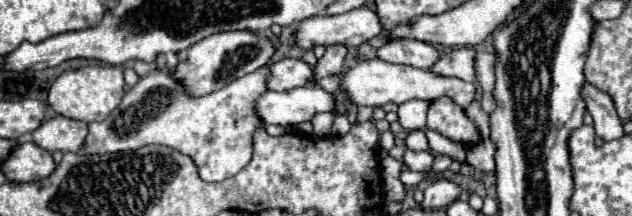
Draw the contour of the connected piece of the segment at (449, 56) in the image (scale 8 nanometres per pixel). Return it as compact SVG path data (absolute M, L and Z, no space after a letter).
M452 49L430 69L434 75L474 81L474 49Z

